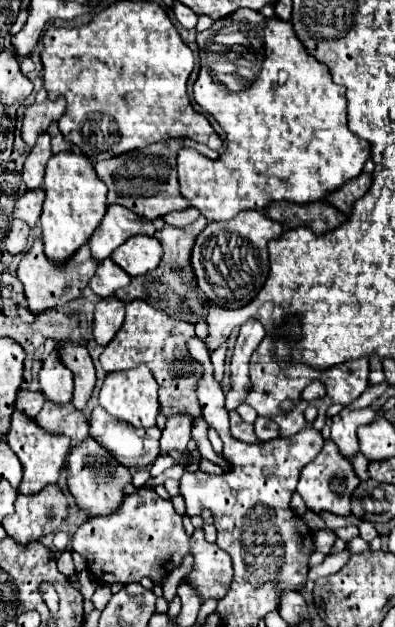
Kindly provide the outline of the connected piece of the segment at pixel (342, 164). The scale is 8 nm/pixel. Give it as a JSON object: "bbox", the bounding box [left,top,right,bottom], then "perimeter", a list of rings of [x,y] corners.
{"bbox":[177,18,369,222],"perimeter":[[[277,18],[267,20],[263,42],[265,58],[259,82],[243,90],[243,94],[227,94],[227,90],[223,90],[223,86],[219,86],[207,70],[201,70],[193,84],[195,102],[207,114],[215,116],[227,138],[227,150],[219,156],[219,160],[209,160],[197,150],[181,150],[177,158],[181,196],[187,198],[189,204],[209,222],[231,220],[243,210],[265,210],[271,202],[281,200],[295,204],[321,202],[329,192],[339,190],[347,180],[359,176],[363,164],[369,160],[369,142],[347,128],[347,98],[343,86],[331,82],[327,66],[303,54],[303,46],[299,46],[299,40],[295,38],[291,22],[279,22]]]}

